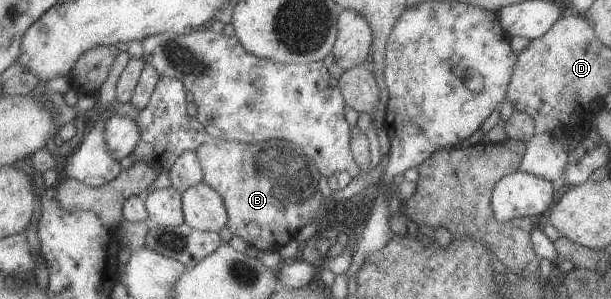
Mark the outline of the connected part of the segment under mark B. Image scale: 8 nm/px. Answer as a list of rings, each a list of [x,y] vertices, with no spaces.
[[[211,138],[201,143],[194,152],[199,159],[203,182],[222,198],[227,213],[227,227],[232,235],[244,238],[249,246],[256,247],[258,251],[274,252],[295,239],[298,231],[314,217],[319,217],[317,223],[320,225],[326,212],[326,200],[317,188],[321,175],[313,161],[292,142],[268,140],[251,144]]]

